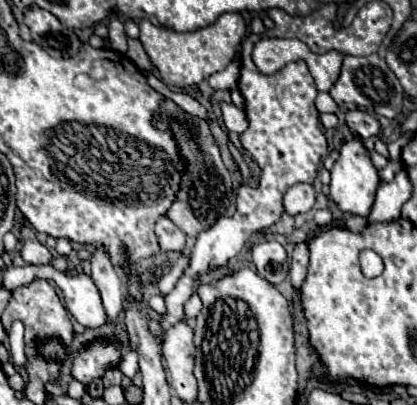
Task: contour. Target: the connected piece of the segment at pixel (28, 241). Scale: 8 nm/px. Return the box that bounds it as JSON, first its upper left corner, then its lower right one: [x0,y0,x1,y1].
[20,227,54,265]

